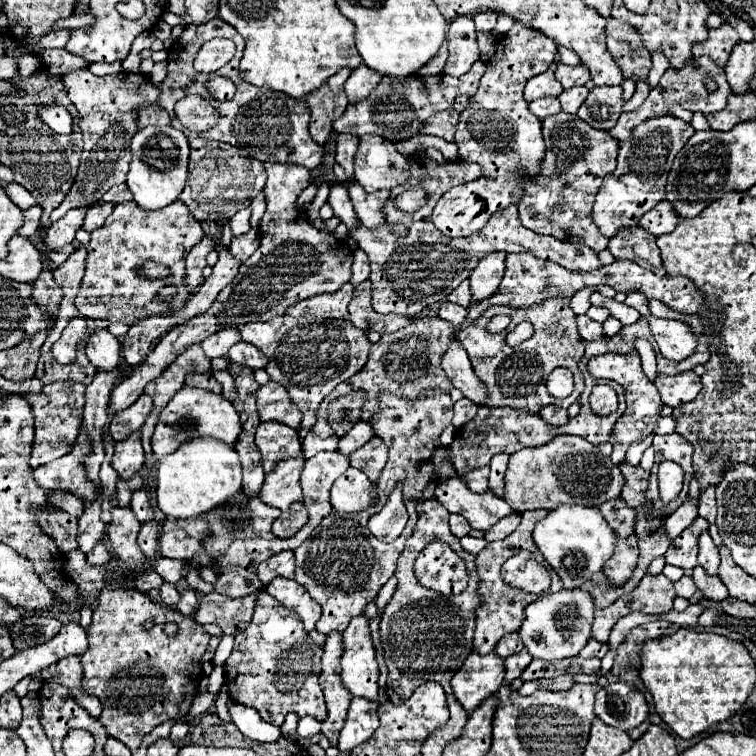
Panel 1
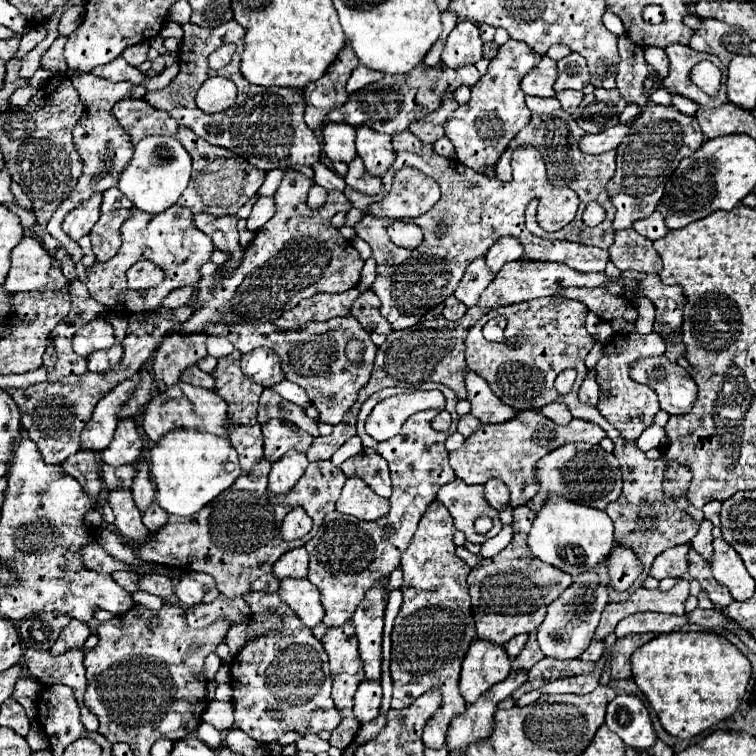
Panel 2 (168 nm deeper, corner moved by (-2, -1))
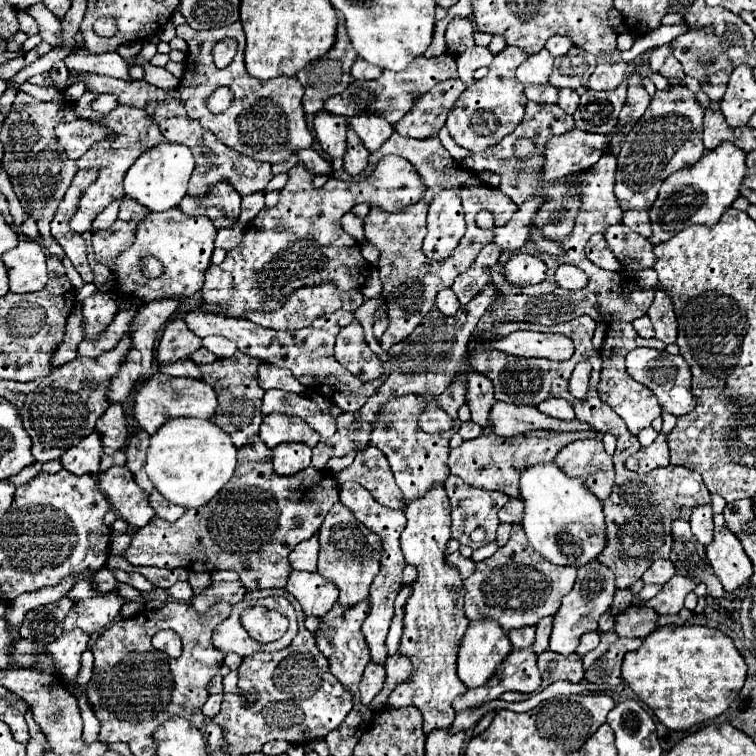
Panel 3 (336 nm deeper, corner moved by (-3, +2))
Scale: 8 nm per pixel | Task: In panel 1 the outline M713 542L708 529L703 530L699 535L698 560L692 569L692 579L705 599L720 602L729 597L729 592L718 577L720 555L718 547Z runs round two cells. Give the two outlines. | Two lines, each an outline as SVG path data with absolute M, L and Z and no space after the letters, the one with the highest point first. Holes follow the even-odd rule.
M708 529L701 532L698 539L698 560L697 564L705 568L709 575L718 576L718 569L720 565L720 555L718 547L713 543Z
M695 563L694 569L692 570L693 582L702 591L705 599L720 602L725 601L729 597L727 587L725 587L725 584L723 584L718 576L709 575L709 572L705 571L705 568L700 567L697 563Z

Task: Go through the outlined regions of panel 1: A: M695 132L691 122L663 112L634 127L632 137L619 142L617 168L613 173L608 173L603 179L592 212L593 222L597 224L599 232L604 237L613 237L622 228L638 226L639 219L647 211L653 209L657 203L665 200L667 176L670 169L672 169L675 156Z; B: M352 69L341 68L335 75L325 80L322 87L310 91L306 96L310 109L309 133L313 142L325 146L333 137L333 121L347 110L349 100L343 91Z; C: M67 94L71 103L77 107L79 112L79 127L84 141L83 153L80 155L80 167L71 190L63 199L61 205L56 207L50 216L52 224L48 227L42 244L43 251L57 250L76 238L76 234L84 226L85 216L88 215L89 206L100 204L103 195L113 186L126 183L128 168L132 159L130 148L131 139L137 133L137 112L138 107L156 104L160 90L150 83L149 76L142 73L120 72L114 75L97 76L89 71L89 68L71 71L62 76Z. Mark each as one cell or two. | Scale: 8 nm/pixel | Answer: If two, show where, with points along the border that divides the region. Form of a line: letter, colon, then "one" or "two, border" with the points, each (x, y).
A: one
B: one
C: two, border (87, 208), (85, 206), (71, 208), (52, 222)

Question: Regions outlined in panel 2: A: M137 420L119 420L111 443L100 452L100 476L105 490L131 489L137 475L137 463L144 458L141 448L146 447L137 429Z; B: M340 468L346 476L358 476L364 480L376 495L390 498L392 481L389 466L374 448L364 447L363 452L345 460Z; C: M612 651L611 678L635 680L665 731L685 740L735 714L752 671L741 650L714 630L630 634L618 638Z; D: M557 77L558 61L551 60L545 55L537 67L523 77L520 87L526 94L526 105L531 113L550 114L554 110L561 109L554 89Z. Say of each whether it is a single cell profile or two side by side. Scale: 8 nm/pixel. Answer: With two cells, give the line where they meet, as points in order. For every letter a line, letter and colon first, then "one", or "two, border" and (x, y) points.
A: two, border (101, 463), (109, 463), (115, 467), (126, 464), (135, 465)
B: one
C: two, border (654, 635), (630, 656), (632, 678)
D: two, border (526, 96), (541, 96), (555, 97)

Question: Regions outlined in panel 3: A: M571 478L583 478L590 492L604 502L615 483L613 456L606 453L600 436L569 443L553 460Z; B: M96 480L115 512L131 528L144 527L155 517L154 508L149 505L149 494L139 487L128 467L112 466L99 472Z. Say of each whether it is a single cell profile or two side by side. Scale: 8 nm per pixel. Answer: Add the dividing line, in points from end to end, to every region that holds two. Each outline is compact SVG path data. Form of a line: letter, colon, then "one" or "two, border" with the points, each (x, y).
A: one
B: one

